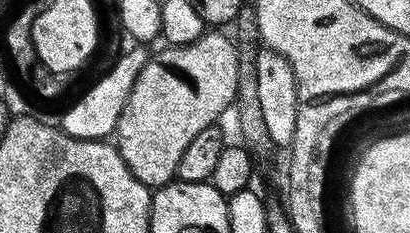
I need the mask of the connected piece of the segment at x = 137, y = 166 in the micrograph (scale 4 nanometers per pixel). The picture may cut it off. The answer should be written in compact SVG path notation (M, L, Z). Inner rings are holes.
M206 30L195 42L190 44L174 44L172 46L162 47L162 52L157 52L146 59L143 70L139 70L139 78L135 78L135 86L131 86L131 94L127 98L127 102L123 106L123 110L119 114L119 122L117 123L117 130L115 133L115 145L119 154L123 158L123 162L131 170L131 174L143 183L150 190L161 190L166 187L165 184L170 179L171 181L177 175L177 167L179 166L179 158L183 158L183 150L187 150L187 145L193 141L194 138L208 128L214 127L220 114L227 106L234 103L236 98L236 46L234 41L224 36L224 31L221 30Z

